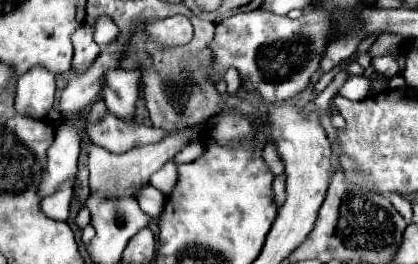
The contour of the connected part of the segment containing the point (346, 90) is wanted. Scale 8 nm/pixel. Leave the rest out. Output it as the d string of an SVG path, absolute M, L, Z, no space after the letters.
M349 75L347 81L345 81L345 83L341 85L341 89L339 89L339 95L341 95L341 97L347 97L347 99L351 99L351 101L361 101L361 99L367 99L369 87L371 87L371 79Z

